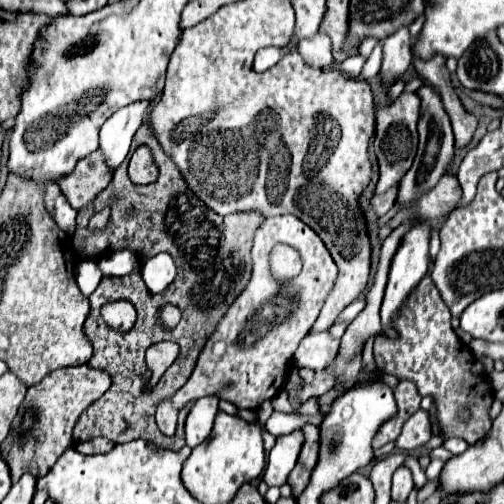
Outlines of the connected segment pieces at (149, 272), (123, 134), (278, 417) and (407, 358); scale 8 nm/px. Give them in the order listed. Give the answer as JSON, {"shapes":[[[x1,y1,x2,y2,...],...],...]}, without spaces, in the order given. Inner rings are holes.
{"shapes":[[[161,252,157,256,145,258,143,262,143,282,151,294,161,294,177,276,175,262,169,254]],[[137,102,129,104,121,110,117,110,101,128,101,144,99,150,105,154,107,164,111,168,117,168,131,146,131,140,137,132,137,128,143,124,143,118,149,110,149,102]],[[273,412,271,418,265,422,265,430,273,434,275,438,291,434,293,430,299,430,305,424,315,424,319,426,324,419,324,415,300,416,297,414,283,414,283,412]],[[429,274,417,284,417,288,413,288,413,294,409,294,401,310,395,314,393,330,397,332,395,338,389,338,389,336,375,338,373,354,375,354,377,366,385,374,413,380,421,396,433,398,437,406,437,422,439,422,443,440,457,436,457,438,463,438,469,446,479,442,491,430,489,406,495,400,493,386,489,382,489,376,485,379,471,372,475,358,469,346,465,346,455,336,451,328,449,308,441,300,441,294,433,286,433,280],[463,408,469,408,471,412,471,420,467,422,457,418,459,410]]]}

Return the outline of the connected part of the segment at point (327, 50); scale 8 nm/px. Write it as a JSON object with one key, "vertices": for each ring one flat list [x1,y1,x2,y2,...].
{"vertices":[[317,32,311,38,303,38,299,42,299,52,303,54,305,62,315,68,329,68,333,64,331,56,331,38,327,34]]}

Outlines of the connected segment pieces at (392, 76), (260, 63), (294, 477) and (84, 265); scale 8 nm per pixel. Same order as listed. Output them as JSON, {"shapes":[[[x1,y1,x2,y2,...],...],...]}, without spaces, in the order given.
{"shapes":[[[409,28,397,30,397,34,385,38,383,42,383,66,381,66,381,76,385,84,391,84,401,76,409,64,411,64,411,36]],[[263,48,255,54,255,62,253,62,253,70,255,72,265,72,267,68,271,68,273,64,277,64,277,60,289,52,289,48]],[[297,464,297,466,291,470,291,474,289,474,289,478,287,478,287,484,291,486,295,500,301,496,301,492,303,492,305,486,309,484,309,478,311,478,311,470,305,470,301,464]],[[94,260,81,261,75,268,75,280,79,284,79,290,85,296,91,296,95,292,95,288,101,282,101,278,103,278,103,272,99,270,99,266]]]}

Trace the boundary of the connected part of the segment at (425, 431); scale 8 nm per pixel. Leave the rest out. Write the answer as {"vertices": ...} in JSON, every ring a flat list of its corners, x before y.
{"vertices":[[417,410,405,422,399,438,395,440,395,448,405,450,405,452,411,452,411,450,421,448,425,442,429,442,429,438,431,438,431,422,429,422,429,416,427,416,427,412]]}

